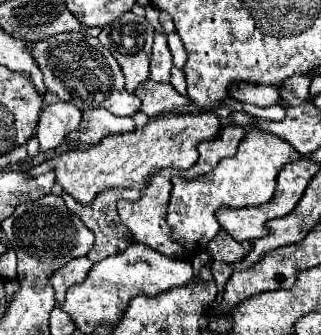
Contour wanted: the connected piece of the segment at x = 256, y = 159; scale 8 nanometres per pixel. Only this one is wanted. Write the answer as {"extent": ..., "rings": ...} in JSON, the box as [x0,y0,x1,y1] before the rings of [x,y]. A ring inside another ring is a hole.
{"extent":[167,111,301,257],"rings":[[[237,111],[231,115],[231,119],[239,119],[237,123],[241,123],[247,129],[247,137],[243,137],[239,145],[239,153],[231,159],[219,161],[219,165],[207,175],[201,175],[195,179],[185,179],[177,175],[171,179],[173,189],[171,189],[171,199],[169,199],[167,223],[173,229],[173,239],[185,245],[189,257],[201,253],[221,229],[215,219],[215,211],[219,207],[237,209],[237,207],[253,207],[253,205],[267,203],[275,193],[277,173],[287,163],[301,159],[301,153],[285,139],[273,133],[259,133],[259,129],[251,125],[251,117],[247,113]]]}

